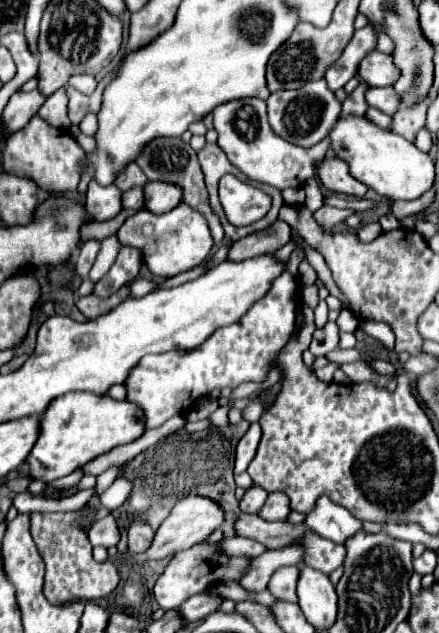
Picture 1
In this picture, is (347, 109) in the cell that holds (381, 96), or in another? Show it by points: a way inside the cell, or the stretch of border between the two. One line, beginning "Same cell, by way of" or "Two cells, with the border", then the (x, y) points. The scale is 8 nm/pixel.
Two cells, with the border (369, 86), (365, 92), (365, 100), (369, 108)

